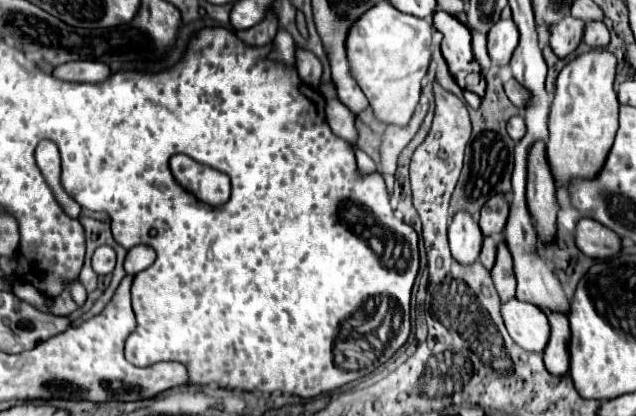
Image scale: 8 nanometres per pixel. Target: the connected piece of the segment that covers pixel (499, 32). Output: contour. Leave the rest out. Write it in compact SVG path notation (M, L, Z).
M499 19L499 23L495 23L489 29L487 49L489 49L493 63L507 65L511 61L511 55L513 55L517 43L519 43L519 31L517 31L513 19Z

